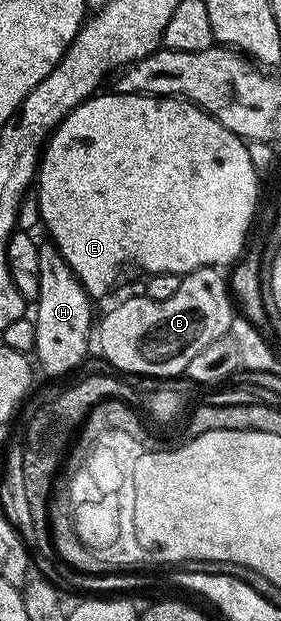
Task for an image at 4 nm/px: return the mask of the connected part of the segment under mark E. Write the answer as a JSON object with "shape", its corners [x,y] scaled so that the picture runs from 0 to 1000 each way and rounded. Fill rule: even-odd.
{"shape":[[[345,150],[327,158],[285,166],[231,188],[203,205],[185,206],[185,216],[174,217],[167,230],[157,232],[157,240],[142,246],[142,266],[128,277],[121,290],[121,314],[128,308],[128,327],[142,332],[142,353],[157,357],[157,366],[171,370],[167,383],[189,395],[214,403],[221,414],[235,420],[235,427],[249,427],[249,433],[278,446],[278,452],[306,465],[306,472],[320,478],[342,475],[384,475],[409,465],[423,456],[441,456],[452,449],[470,449],[480,443],[534,444],[562,440],[619,440],[644,446],[669,441],[676,436],[698,436],[712,430],[762,430],[772,433],[794,432],[794,424],[808,427],[836,425],[872,403],[875,393],[886,390],[883,370],[897,366],[897,351],[911,346],[911,325],[925,320],[925,288],[918,272],[897,264],[897,254],[883,245],[883,230],[836,217],[819,208],[804,208],[804,201],[779,198],[744,179],[719,177],[701,166],[680,166],[673,159],[648,159],[619,153],[431,153],[423,150],[395,150],[399,153],[370,153],[374,150]]]}

